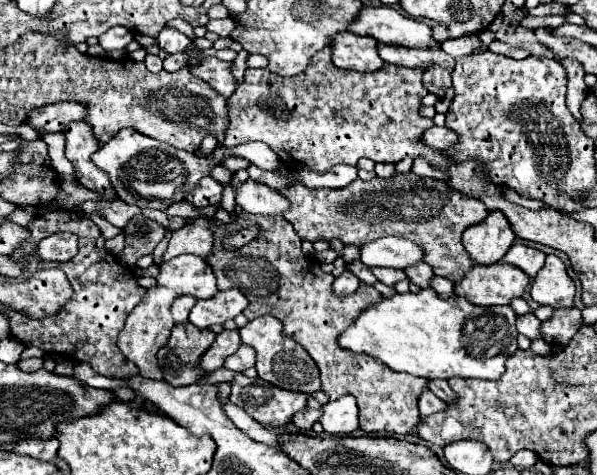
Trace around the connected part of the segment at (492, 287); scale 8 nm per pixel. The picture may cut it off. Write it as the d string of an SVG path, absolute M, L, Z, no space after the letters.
M474 265L454 293L474 305L510 305L514 297L522 297L530 277L514 265Z

